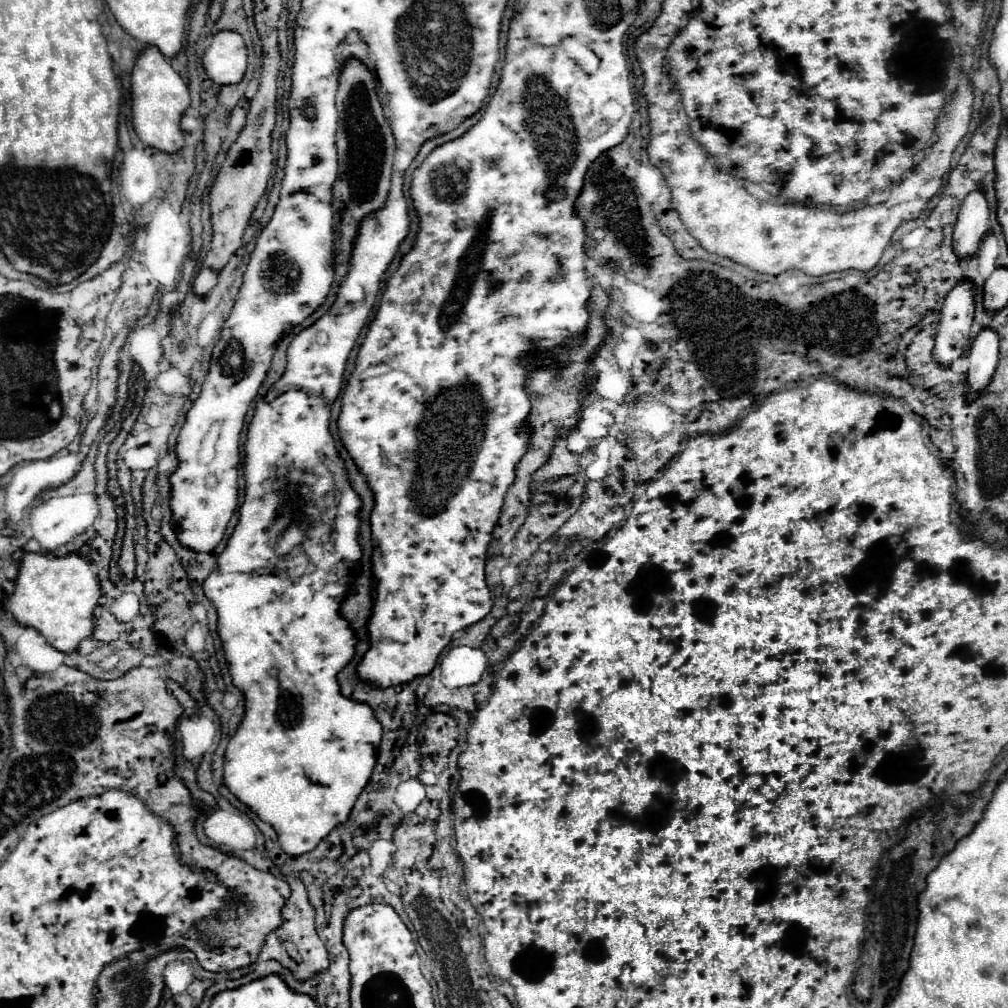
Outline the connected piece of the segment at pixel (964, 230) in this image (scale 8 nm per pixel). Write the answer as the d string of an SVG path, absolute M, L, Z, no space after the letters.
M979 187L971 191L961 205L953 233L955 253L959 253L959 257L963 259L973 255L987 227L989 227L989 203L985 199L985 191Z

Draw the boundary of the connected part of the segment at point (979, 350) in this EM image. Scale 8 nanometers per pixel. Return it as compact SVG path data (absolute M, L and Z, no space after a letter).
M981 329L979 335L973 339L969 349L969 371L967 383L971 387L969 401L975 399L981 389L985 389L995 373L997 359L999 359L999 335L995 329Z

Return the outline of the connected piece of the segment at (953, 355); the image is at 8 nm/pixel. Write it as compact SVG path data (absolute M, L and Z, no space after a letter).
M961 279L945 297L941 319L935 337L933 357L941 365L949 367L955 359L965 353L969 343L969 329L975 315L977 287L971 279Z

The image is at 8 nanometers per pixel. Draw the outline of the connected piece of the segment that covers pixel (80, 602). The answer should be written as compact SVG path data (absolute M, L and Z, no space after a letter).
M25 553L13 583L13 593L7 593L3 607L21 625L43 633L47 643L55 649L69 653L77 649L81 639L93 633L93 609L101 597L101 587L89 561L79 553L67 553L61 557L49 553Z

